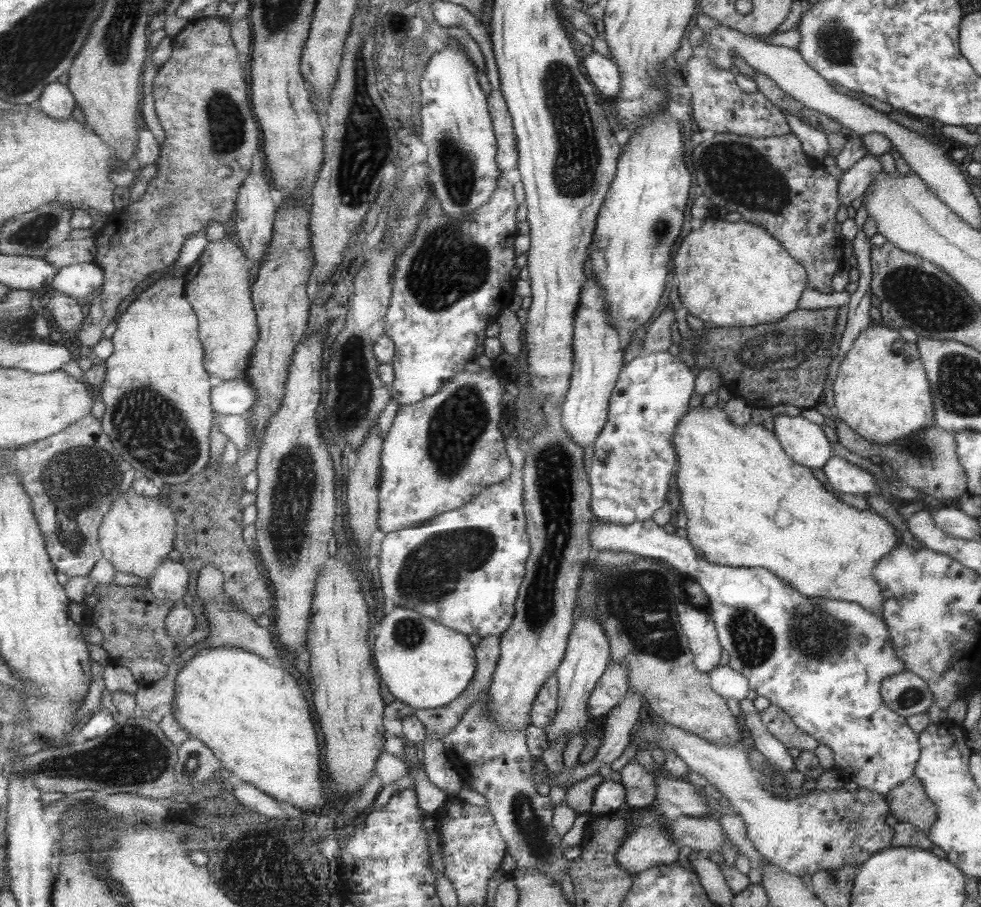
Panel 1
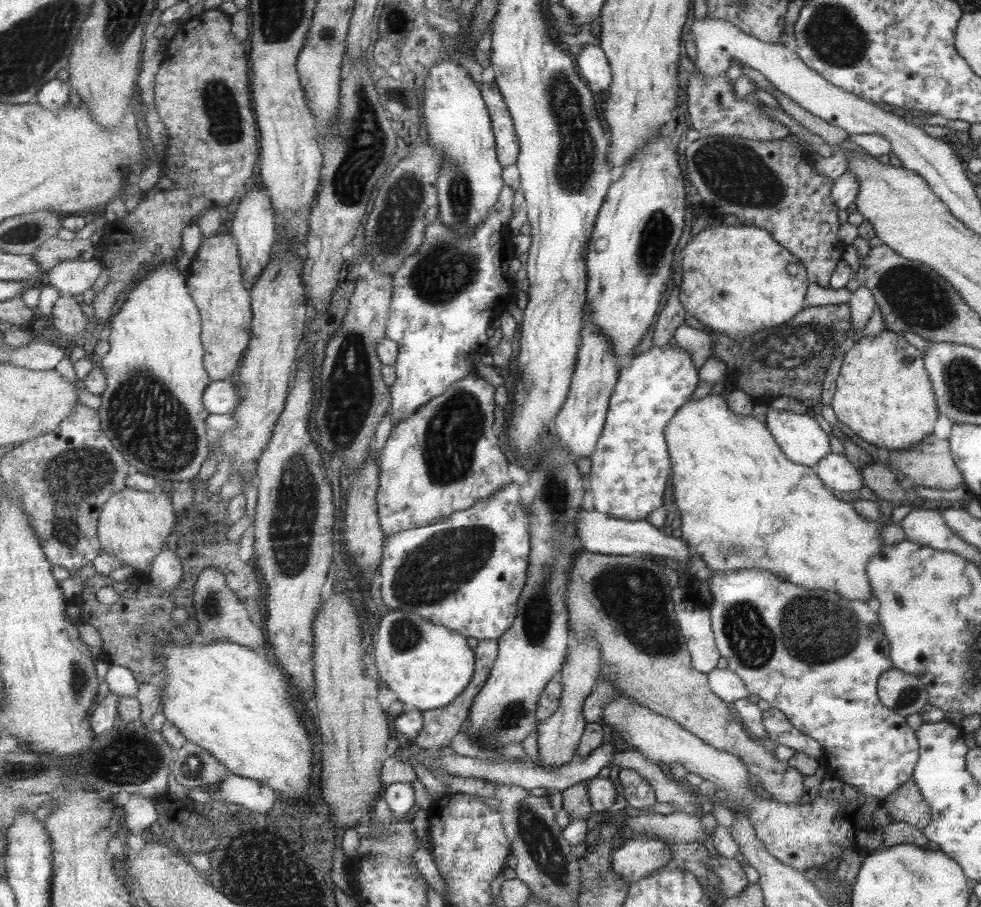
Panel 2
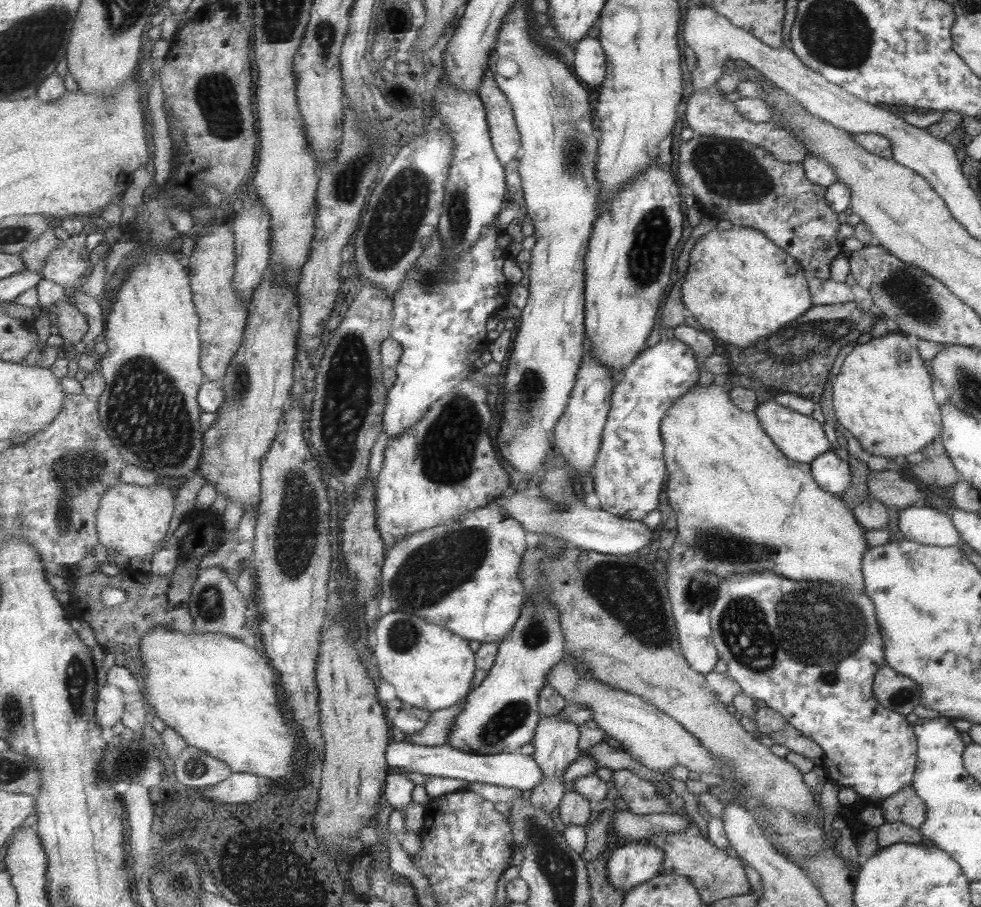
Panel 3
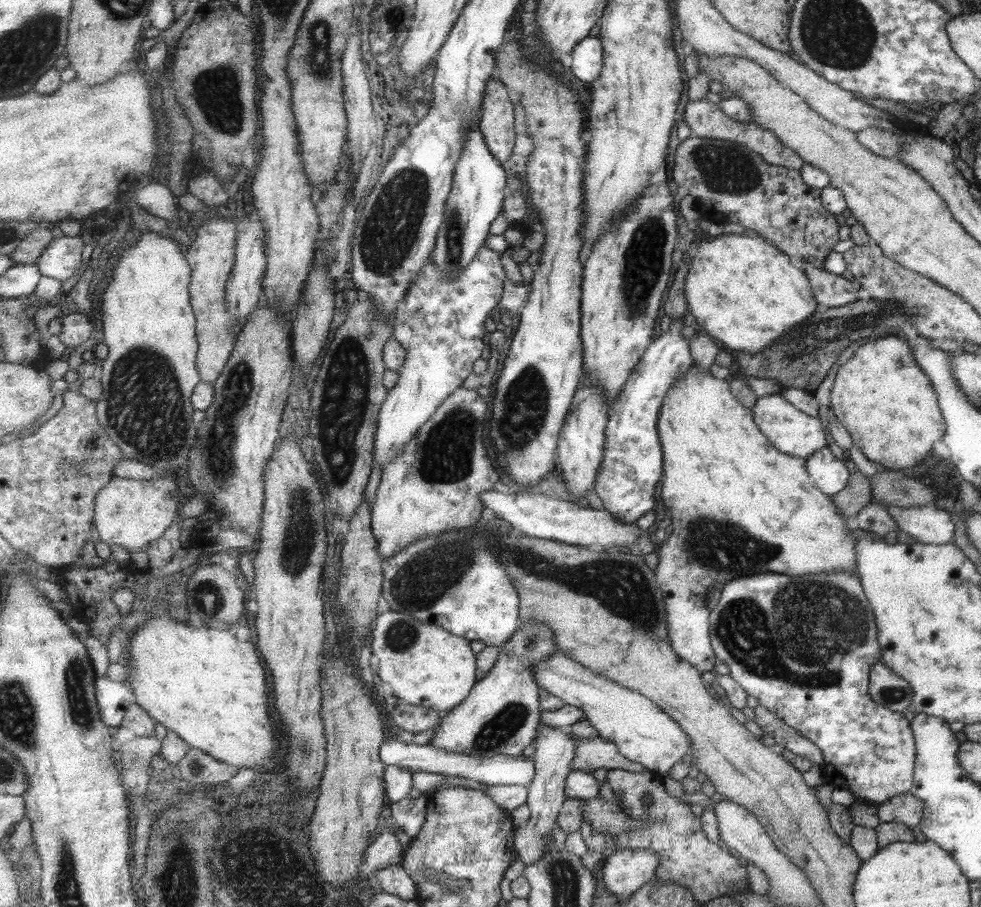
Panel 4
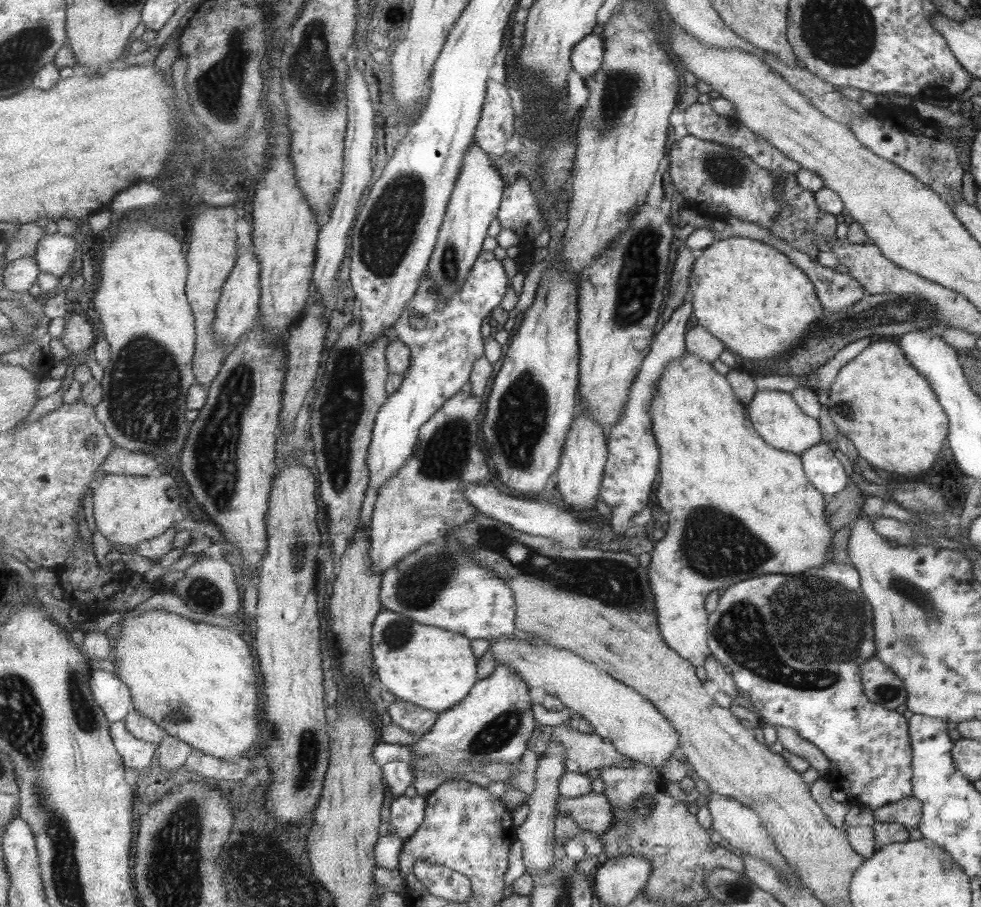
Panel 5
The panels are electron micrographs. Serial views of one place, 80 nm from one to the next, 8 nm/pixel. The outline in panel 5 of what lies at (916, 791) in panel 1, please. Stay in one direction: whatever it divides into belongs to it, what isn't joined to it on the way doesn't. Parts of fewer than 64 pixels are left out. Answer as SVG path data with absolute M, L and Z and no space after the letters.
M904 797L892 805L883 805L872 812L877 822L900 823L907 831L918 828L923 813L922 802L915 797Z

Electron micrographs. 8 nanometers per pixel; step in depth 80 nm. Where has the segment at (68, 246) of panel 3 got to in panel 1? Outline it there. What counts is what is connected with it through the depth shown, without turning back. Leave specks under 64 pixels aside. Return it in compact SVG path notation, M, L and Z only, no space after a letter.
M91 261L60 268L53 279L52 288L84 302L87 296L91 296L104 282L103 267L96 261Z

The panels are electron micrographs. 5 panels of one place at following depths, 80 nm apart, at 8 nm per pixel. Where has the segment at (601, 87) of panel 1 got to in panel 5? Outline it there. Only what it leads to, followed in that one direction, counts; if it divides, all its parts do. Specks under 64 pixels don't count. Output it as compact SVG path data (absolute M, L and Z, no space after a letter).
M591 33L584 38L573 51L572 65L581 76L592 77L604 61L604 38Z

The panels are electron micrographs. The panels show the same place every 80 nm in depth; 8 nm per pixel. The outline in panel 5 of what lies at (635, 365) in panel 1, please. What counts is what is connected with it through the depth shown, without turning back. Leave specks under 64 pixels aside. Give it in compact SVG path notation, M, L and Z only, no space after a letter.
M689 295L681 301L681 304L672 312L670 318L657 333L657 340L649 349L648 356L644 358L641 370L631 390L630 401L625 409L622 419L609 430L608 447L609 456L606 465L603 486L600 498L610 508L612 518L609 525L619 536L627 536L629 526L632 526L632 518L641 508L647 507L647 496L651 492L651 482L659 472L659 446L651 431L651 418L648 417L648 406L652 404L652 394L657 391L657 382L660 374L669 361L675 361L677 357L684 356L684 334L687 332L687 320L692 315L692 302Z

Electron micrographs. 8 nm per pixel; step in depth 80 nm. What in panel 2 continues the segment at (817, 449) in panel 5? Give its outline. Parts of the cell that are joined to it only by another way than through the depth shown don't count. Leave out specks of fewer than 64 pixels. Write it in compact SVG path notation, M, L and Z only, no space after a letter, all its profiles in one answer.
M839 453L826 454L813 467L817 478L830 491L849 492L862 487L863 478L851 462Z

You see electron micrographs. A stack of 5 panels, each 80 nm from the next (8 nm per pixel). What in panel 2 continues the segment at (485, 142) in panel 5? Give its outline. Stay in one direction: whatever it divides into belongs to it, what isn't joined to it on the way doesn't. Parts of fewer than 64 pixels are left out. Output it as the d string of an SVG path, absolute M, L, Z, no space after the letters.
M494 80L482 83L480 89L493 122L499 162L503 167L516 165L520 158L521 143L500 86Z

